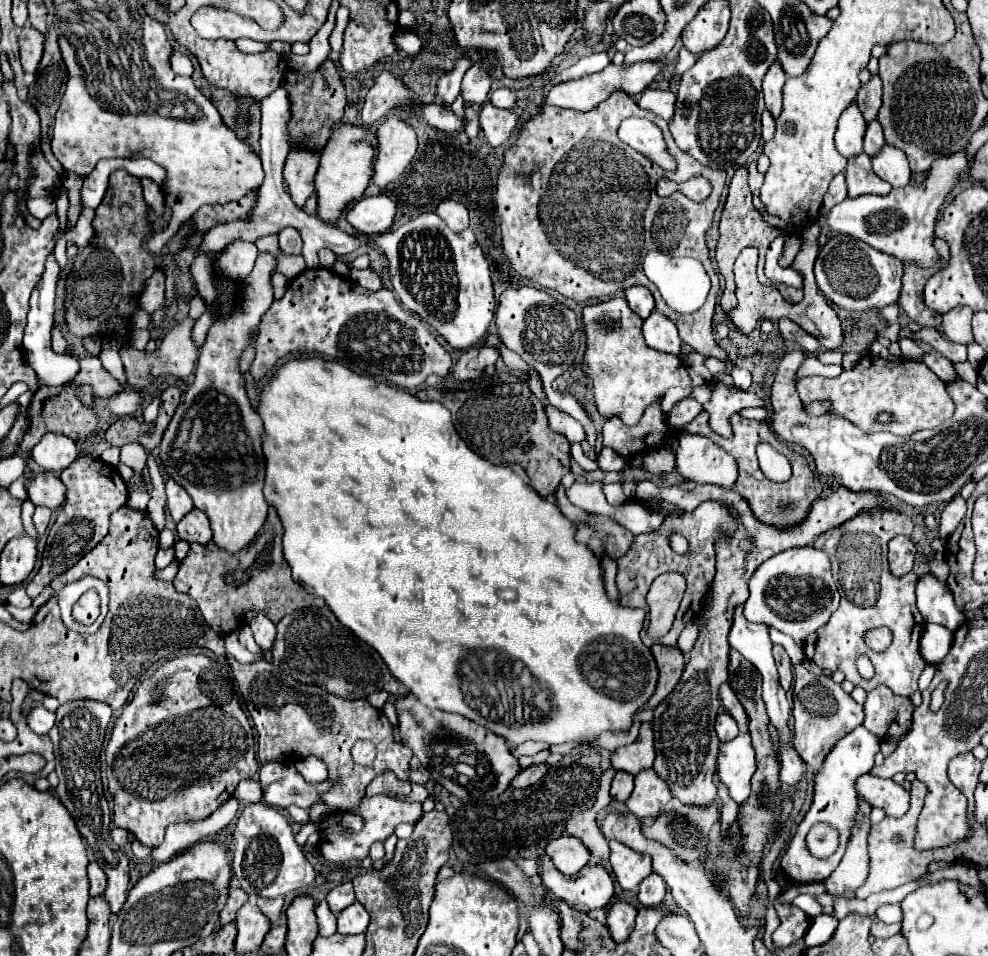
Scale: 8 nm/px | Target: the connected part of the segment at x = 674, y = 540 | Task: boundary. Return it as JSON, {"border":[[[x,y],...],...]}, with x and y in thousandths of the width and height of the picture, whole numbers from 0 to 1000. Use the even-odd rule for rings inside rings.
{"border":[[[677,559],[677,571],[679,571],[679,575],[683,577],[683,579],[687,579],[687,582],[693,582],[693,579],[697,579],[697,567],[695,567],[695,563],[691,563],[689,559]]]}

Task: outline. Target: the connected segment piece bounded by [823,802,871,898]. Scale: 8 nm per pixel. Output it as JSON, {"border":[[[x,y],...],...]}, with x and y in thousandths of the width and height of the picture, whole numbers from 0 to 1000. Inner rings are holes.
{"border":[[[871,839],[871,854],[873,862],[865,864],[865,872],[857,885],[857,891],[847,906],[847,910],[833,923],[839,935],[853,935],[861,939],[861,935],[876,923],[878,908],[880,908],[880,893],[878,893],[878,872],[880,872],[880,849],[882,843]]]}

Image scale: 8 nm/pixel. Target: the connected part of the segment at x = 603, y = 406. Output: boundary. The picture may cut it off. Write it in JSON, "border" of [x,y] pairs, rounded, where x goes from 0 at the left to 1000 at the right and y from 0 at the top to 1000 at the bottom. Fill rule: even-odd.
{"border":[[[618,312],[614,316],[590,322],[594,366],[588,387],[596,397],[606,433],[610,437],[627,435],[635,446],[646,444],[653,427],[671,416],[679,404],[699,404],[693,379],[681,370],[665,368],[653,360],[649,337],[651,335],[635,320],[633,312]]]}

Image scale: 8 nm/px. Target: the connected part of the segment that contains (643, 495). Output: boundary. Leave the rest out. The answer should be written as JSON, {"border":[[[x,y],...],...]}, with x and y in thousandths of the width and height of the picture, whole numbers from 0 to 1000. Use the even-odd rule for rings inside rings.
{"border":[[[651,502],[645,506],[645,521],[647,523],[669,523],[683,527],[687,531],[699,533],[705,531],[714,523],[726,523],[740,531],[740,536],[746,536],[746,544],[752,552],[752,556],[746,556],[742,563],[732,563],[726,567],[726,600],[720,611],[720,632],[712,638],[712,655],[707,657],[705,672],[697,684],[697,690],[693,695],[691,707],[681,720],[681,724],[661,743],[661,766],[663,766],[663,808],[675,818],[681,833],[695,841],[718,841],[726,833],[726,824],[722,820],[722,810],[726,803],[726,787],[728,787],[728,772],[722,764],[724,751],[728,747],[728,718],[736,711],[736,663],[740,657],[740,638],[744,638],[746,632],[752,632],[758,623],[756,619],[756,607],[760,600],[780,582],[807,571],[821,569],[829,559],[835,554],[841,554],[871,533],[882,533],[886,529],[894,529],[894,521],[888,521],[882,515],[861,515],[847,510],[847,515],[839,517],[829,525],[829,521],[821,527],[815,544],[803,552],[784,552],[768,546],[758,525],[746,517],[744,513],[736,513],[730,508],[716,508],[705,506],[703,513],[691,515],[685,508],[669,508],[659,502]]]}

